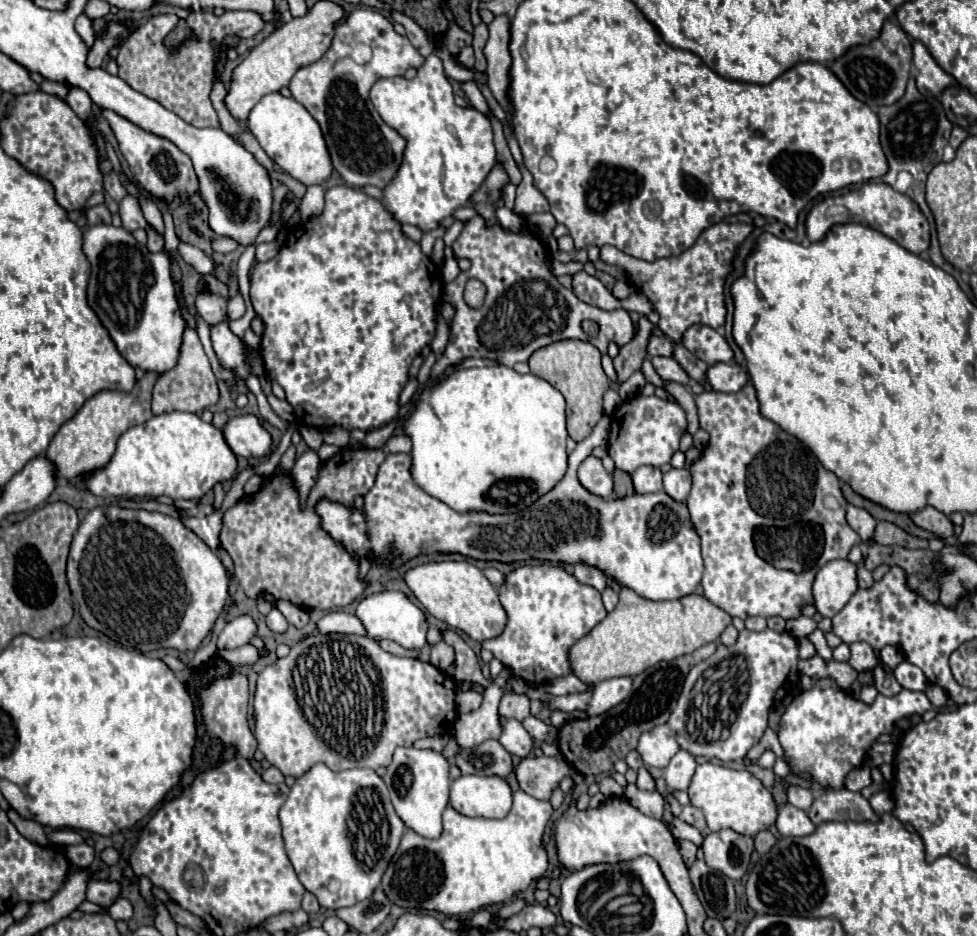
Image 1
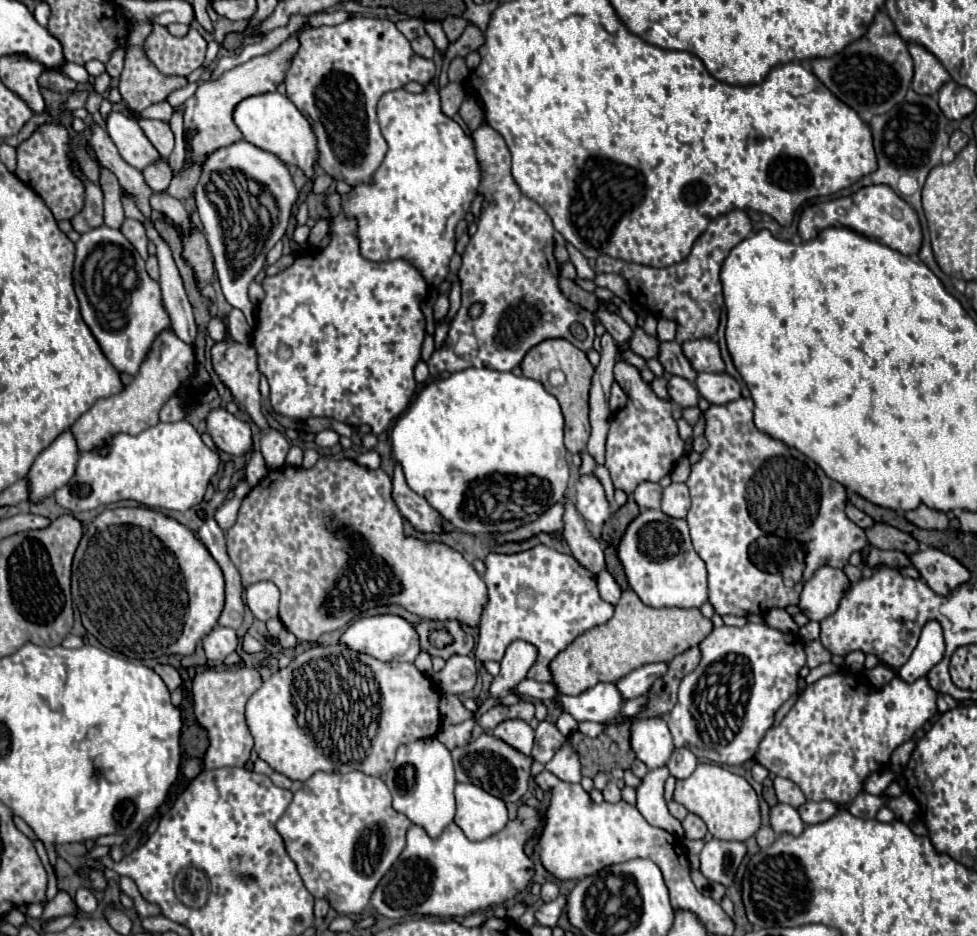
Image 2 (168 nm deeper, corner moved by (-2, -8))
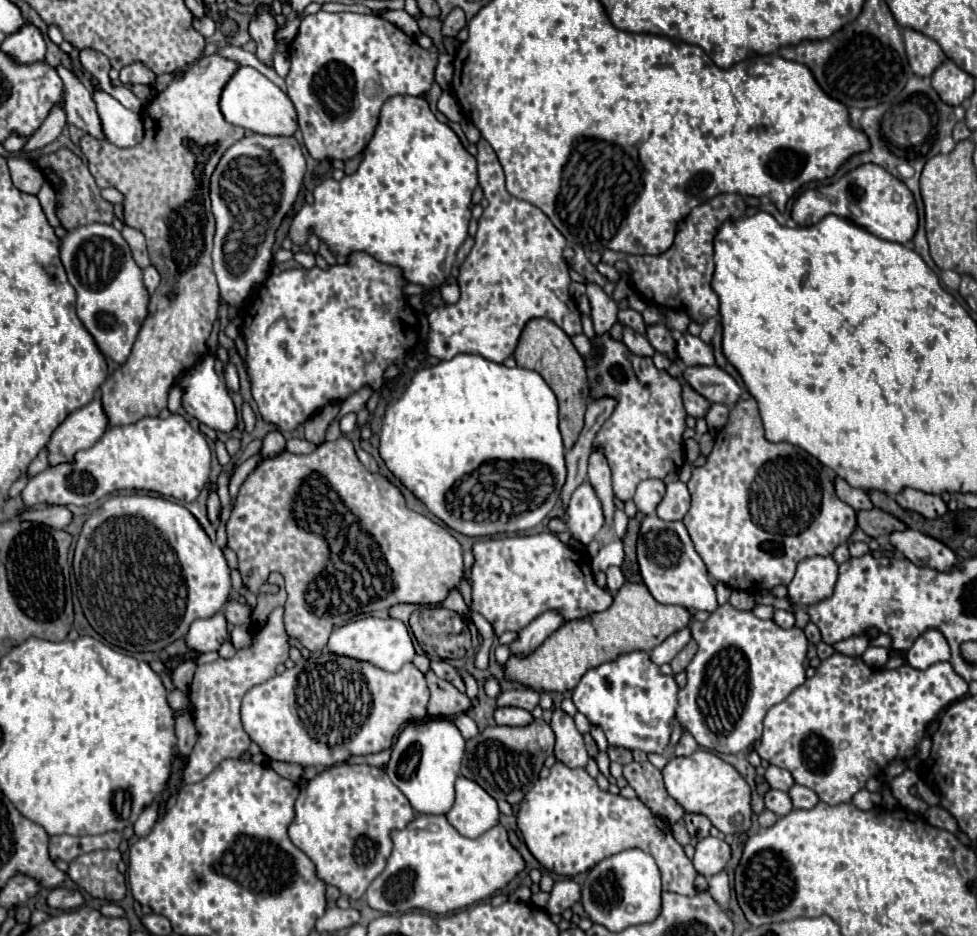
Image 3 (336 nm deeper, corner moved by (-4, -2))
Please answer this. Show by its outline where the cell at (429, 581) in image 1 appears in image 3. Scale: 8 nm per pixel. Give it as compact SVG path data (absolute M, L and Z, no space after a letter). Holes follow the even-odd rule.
M340 436L334 442L322 442L318 444L318 448L312 454L306 456L296 456L290 454L288 450L280 452L274 458L264 458L262 462L258 462L258 466L246 476L244 484L238 490L236 502L232 506L232 514L226 522L226 532L228 532L228 546L236 552L238 556L238 568L242 574L242 580L246 584L246 580L260 580L262 576L268 576L270 572L280 572L284 576L286 582L286 592L288 592L288 600L286 600L286 614L284 614L284 622L286 622L286 632L296 638L304 648L308 648L312 654L318 654L326 648L326 642L330 638L330 632L334 630L334 624L338 624L342 618L342 624L346 624L354 616L366 614L366 612L376 612L376 610L388 610L394 604L400 602L410 602L410 604L440 604L446 596L448 590L456 588L464 576L464 562L462 562L462 548L458 544L458 540L440 524L432 522L430 518L406 508L404 498L400 494L400 490L390 484L384 476L380 474L372 474L368 472L362 462L358 460L352 442L346 436ZM324 536L332 536L332 540L326 540ZM300 544L300 550L290 550L292 546ZM320 614L320 616L318 616Z

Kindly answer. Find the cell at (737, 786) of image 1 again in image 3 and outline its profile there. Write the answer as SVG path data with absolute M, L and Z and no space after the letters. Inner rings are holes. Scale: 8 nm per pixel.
M698 748L688 758L672 758L662 768L666 792L684 808L688 814L704 814L722 834L746 832L750 828L750 786L738 774L734 766L718 758L716 754Z

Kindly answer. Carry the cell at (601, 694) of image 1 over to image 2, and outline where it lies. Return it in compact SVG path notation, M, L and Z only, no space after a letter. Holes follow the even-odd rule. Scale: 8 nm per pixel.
M646 664L642 668L636 668L634 672L630 672L628 676L624 676L622 680L616 682L618 692L622 694L624 700L634 700L642 694L646 694L646 690L652 686L652 682L656 678L660 678L666 672L666 664Z

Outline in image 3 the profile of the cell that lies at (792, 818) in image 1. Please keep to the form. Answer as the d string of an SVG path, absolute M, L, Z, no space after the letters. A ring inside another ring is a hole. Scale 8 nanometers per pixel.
M768 790L764 796L764 804L776 816L784 816L784 814L788 814L788 810L792 810L792 802L790 802L788 794L782 790Z

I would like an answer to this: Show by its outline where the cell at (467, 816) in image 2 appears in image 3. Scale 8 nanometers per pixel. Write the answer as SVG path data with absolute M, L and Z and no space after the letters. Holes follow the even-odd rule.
M458 776L456 802L446 814L448 822L466 838L478 838L498 824L500 812L496 800L476 782Z

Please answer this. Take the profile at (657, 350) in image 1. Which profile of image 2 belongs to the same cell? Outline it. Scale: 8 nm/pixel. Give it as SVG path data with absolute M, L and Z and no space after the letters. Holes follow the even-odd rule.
M636 328L634 330L634 336L630 340L630 350L638 356L642 356L644 360L650 360L650 358L658 358L658 338L654 336L648 336L642 328Z

